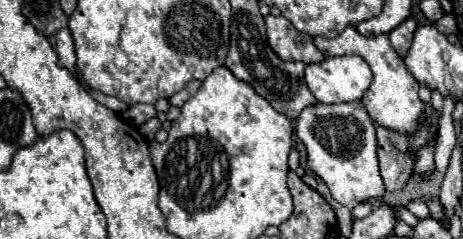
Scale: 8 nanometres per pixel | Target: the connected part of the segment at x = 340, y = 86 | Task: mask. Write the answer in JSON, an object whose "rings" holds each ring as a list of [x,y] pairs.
{"rings":[[[333,56],[325,58],[317,64],[307,64],[305,68],[305,82],[313,96],[323,104],[335,104],[335,102],[353,102],[361,100],[367,88],[373,82],[373,72],[367,66],[367,62],[361,56]]]}

